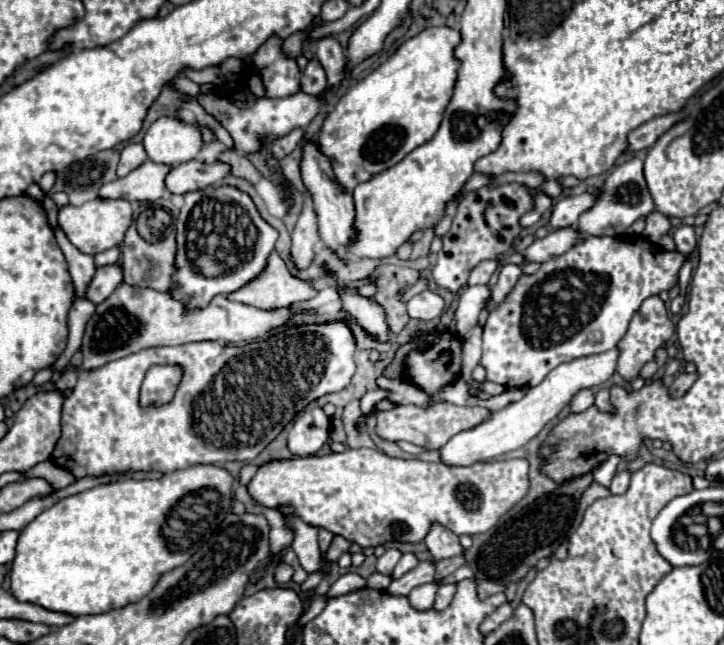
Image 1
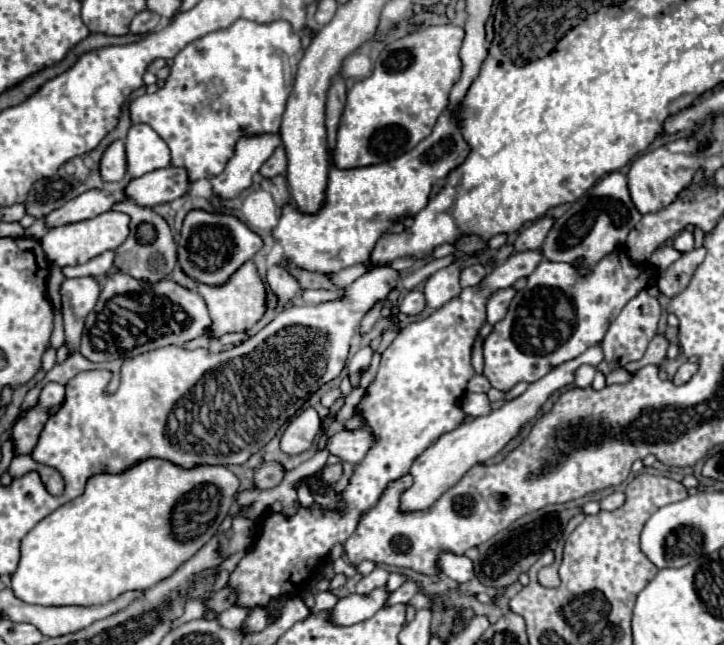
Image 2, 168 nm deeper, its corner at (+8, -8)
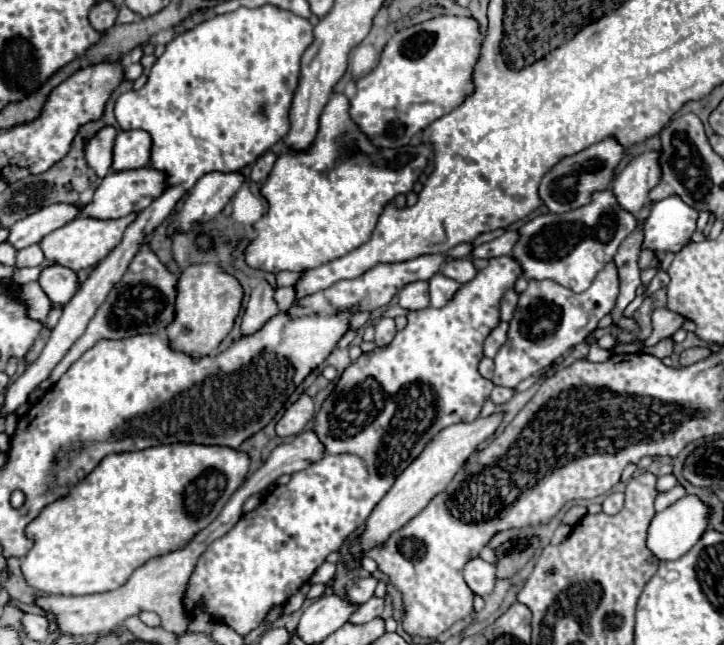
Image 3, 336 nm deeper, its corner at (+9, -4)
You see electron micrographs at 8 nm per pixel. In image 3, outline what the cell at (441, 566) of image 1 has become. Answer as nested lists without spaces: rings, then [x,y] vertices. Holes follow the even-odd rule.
[[[373,596],[369,602],[365,602],[365,604],[359,606],[359,610],[349,618],[349,622],[353,622],[353,624],[369,622],[369,620],[381,616],[383,606],[385,606],[385,598],[377,598],[377,596]]]

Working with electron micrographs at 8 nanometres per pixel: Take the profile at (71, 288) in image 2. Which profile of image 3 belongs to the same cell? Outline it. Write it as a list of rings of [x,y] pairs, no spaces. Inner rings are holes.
[[[65,266],[45,268],[39,276],[39,284],[45,290],[45,294],[51,298],[51,302],[57,306],[65,306],[81,286],[77,272]]]

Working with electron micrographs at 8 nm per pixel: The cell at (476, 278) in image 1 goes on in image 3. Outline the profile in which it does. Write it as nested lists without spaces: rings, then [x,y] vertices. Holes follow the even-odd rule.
[[[459,258],[459,260],[451,260],[447,262],[441,272],[447,276],[447,278],[453,278],[455,282],[459,284],[465,284],[469,280],[475,278],[477,274],[477,268],[473,266],[473,260],[471,258]]]

